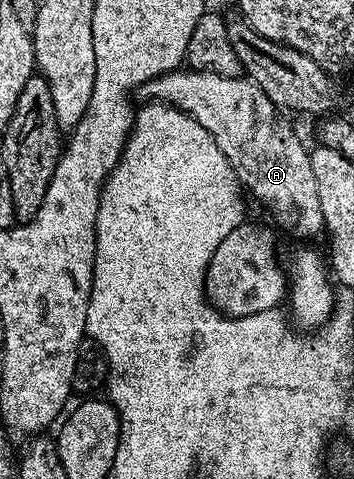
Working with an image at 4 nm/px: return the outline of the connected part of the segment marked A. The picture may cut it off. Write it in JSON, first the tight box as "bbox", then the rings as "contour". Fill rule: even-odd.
{"bbox":[159,70,320,232],"contour":[[[199,70],[184,71],[165,72],[159,77],[159,99],[179,112],[187,112],[215,138],[222,154],[232,158],[232,162],[235,162],[240,170],[240,175],[260,197],[272,205],[270,214],[280,219],[282,224],[288,225],[295,232],[312,230],[318,226],[320,220],[320,204],[316,201],[319,188],[318,172],[314,164],[312,168],[312,160],[308,157],[303,142],[296,137],[295,130],[280,117],[280,112],[276,109],[277,101],[275,99],[272,101],[264,93],[265,89],[255,80],[245,78],[243,75],[223,76]]]}

